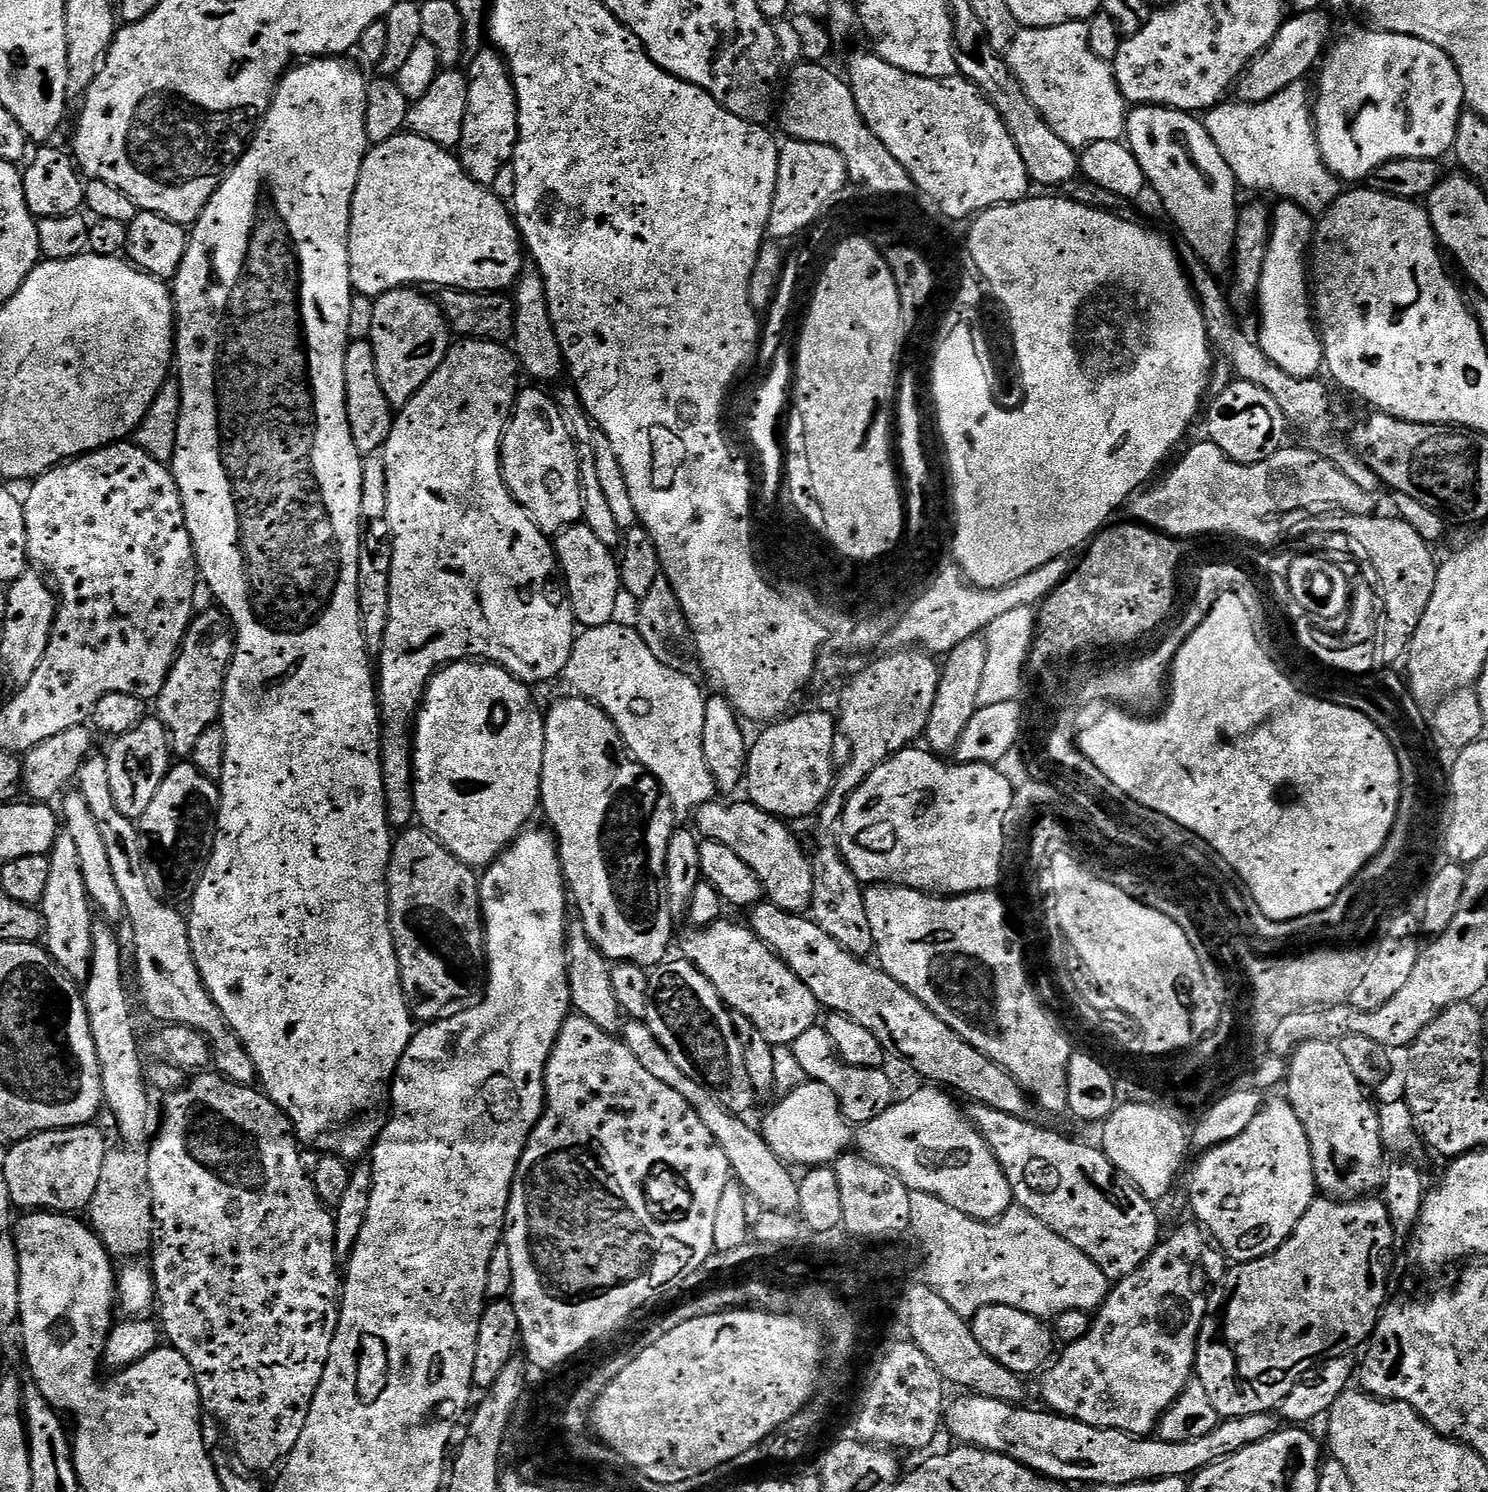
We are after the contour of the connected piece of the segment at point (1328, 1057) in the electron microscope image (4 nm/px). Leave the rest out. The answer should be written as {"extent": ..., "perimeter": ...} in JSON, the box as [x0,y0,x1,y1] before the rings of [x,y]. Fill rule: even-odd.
{"extent":[1287,1040,1386,1198],"perimeter":[[[1310,1040],[1298,1045],[1288,1060],[1287,1084],[1287,1102],[1298,1114],[1310,1142],[1317,1189],[1332,1198],[1362,1198],[1375,1193],[1372,1191],[1383,1185],[1386,1171],[1380,1114],[1364,1084],[1354,1078],[1339,1043]]]}

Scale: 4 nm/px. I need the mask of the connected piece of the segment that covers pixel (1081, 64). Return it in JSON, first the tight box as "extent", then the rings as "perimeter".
{"extent":[1006,20,1122,150],"perimeter":[[[1071,20],[1049,28],[1021,27],[1014,42],[1008,47],[1006,59],[1018,82],[1026,90],[1030,102],[1034,102],[1042,119],[1050,126],[1050,130],[1054,130],[1054,134],[1058,134],[1058,138],[1062,138],[1062,142],[1074,149],[1083,150],[1089,144],[1121,139],[1122,97],[1120,87],[1116,85],[1116,73],[1109,61],[1099,60],[1094,50],[1090,50],[1090,30],[1085,21]]]}

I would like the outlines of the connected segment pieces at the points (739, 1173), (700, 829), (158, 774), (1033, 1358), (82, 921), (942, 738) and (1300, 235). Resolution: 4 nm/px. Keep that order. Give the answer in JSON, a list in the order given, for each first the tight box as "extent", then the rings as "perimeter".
[{"extent":[622,1019,797,1214],"perimeter":[[[633,1019],[627,1021],[622,1028],[622,1039],[634,1054],[634,1058],[638,1058],[638,1062],[642,1062],[645,1070],[654,1074],[654,1078],[658,1078],[658,1082],[666,1082],[666,1086],[670,1086],[670,1090],[678,1090],[678,1094],[682,1094],[682,1098],[686,1098],[686,1102],[690,1102],[690,1106],[694,1106],[698,1118],[702,1118],[702,1122],[706,1125],[706,1130],[710,1130],[710,1134],[714,1134],[718,1146],[722,1146],[722,1151],[726,1154],[726,1162],[730,1162],[732,1167],[732,1176],[739,1180],[744,1191],[748,1193],[749,1197],[754,1198],[755,1203],[757,1200],[764,1207],[765,1213],[792,1214],[797,1211],[797,1177],[795,1175],[792,1177],[788,1173],[789,1165],[774,1154],[772,1147],[764,1141],[763,1135],[757,1129],[755,1132],[744,1121],[747,1119],[726,1110],[722,1106],[722,1102],[718,1102],[718,1098],[714,1098],[711,1090],[704,1084],[699,1084],[694,1078],[682,1074],[682,1070],[678,1070],[678,1066],[674,1064],[674,1058],[670,1058],[670,1054],[666,1054],[662,1042],[658,1042],[645,1021]]]},{"extent":[694,799,813,914],"perimeter":[[[719,799],[709,800],[695,809],[694,828],[705,840],[713,840],[722,846],[730,846],[746,866],[754,870],[758,882],[764,888],[765,897],[783,912],[804,914],[812,903],[813,861],[804,853],[796,841],[789,825],[779,816],[772,816],[766,810],[751,802],[744,804],[720,804]]]},{"extent":[106,718,174,821],"perimeter":[[[145,718],[134,730],[115,737],[106,749],[110,766],[110,791],[114,793],[114,802],[126,818],[139,821],[142,814],[154,802],[158,786],[166,778],[169,768],[174,764],[172,744],[168,740],[168,727],[155,718]]]},{"extent":[970,1304,1054,1374],"perimeter":[[[997,1304],[986,1305],[970,1320],[973,1336],[986,1354],[1017,1374],[1036,1371],[1039,1373],[1049,1363],[1053,1355],[1054,1336],[1049,1325],[1047,1328],[1044,1324],[1047,1323],[1039,1316],[1031,1316],[1022,1310],[1014,1310],[1014,1306],[998,1306]]]},{"extent":[38,831,94,982],"perimeter":[[[61,831],[48,856],[50,878],[46,881],[46,894],[38,906],[44,917],[43,939],[48,940],[46,951],[66,975],[77,982],[84,982],[91,970],[92,928],[94,905],[88,897],[86,882],[83,881],[78,847],[67,831]]]},{"extent":[926,635,986,753],"perimeter":[[[979,635],[963,640],[943,657],[938,694],[934,698],[926,729],[927,747],[933,753],[955,753],[958,738],[962,738],[962,732],[966,730],[966,726],[970,726],[970,718],[974,718],[980,707],[978,690],[982,690],[982,674],[986,674],[986,646]]]},{"extent":[1258,202,1324,379],"perimeter":[[[1280,202],[1274,208],[1272,237],[1268,239],[1266,262],[1260,275],[1258,309],[1260,308],[1261,350],[1286,374],[1294,378],[1313,379],[1321,371],[1324,347],[1314,323],[1314,305],[1310,299],[1310,268],[1306,257],[1314,239],[1314,220],[1291,202]]]}]

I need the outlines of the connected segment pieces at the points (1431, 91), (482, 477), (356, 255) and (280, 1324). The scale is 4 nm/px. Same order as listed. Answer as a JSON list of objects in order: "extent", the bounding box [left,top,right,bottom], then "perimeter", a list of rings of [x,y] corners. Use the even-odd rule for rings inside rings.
[{"extent":[1314,28,1466,182],"perimeter":[[[1356,28],[1353,32],[1348,32],[1340,41],[1327,49],[1322,63],[1319,65],[1320,81],[1314,84],[1314,123],[1316,125],[1316,141],[1320,147],[1320,153],[1324,159],[1324,164],[1335,174],[1337,180],[1347,182],[1347,180],[1356,180],[1352,182],[1364,182],[1367,178],[1375,177],[1376,170],[1386,166],[1386,162],[1395,160],[1406,160],[1418,158],[1422,160],[1439,161],[1440,156],[1444,156],[1453,151],[1456,147],[1456,131],[1460,116],[1466,111],[1464,103],[1464,87],[1462,78],[1454,66],[1454,62],[1438,46],[1430,46],[1430,42],[1422,42],[1413,36],[1406,34],[1394,34],[1393,32],[1382,32],[1371,30],[1367,32],[1364,28]]]},{"extent":[378,339,578,830],"perimeter":[[[465,339],[460,345],[458,344],[449,351],[442,366],[434,370],[434,374],[414,394],[414,398],[410,398],[408,405],[399,409],[398,415],[392,421],[390,438],[382,449],[388,483],[388,531],[392,537],[392,569],[390,570],[390,614],[386,634],[379,645],[380,660],[378,656],[378,699],[382,725],[380,761],[388,823],[396,830],[409,827],[416,816],[416,803],[412,793],[414,721],[420,710],[420,701],[424,699],[424,690],[428,686],[428,681],[436,675],[438,669],[447,664],[459,664],[461,660],[487,662],[504,668],[523,684],[537,686],[536,684],[544,684],[547,680],[559,677],[563,673],[564,667],[570,662],[572,647],[578,635],[576,615],[572,612],[572,602],[561,580],[562,573],[553,541],[545,536],[544,531],[532,521],[527,510],[512,497],[510,490],[504,484],[503,476],[500,475],[500,443],[512,414],[512,406],[516,403],[518,391],[517,357],[505,345],[495,344],[489,340]]]},{"extent":[348,134,526,298],"perimeter":[[[401,134],[381,144],[371,145],[368,153],[364,155],[362,170],[358,174],[358,186],[354,190],[354,198],[352,199],[348,257],[350,258],[350,278],[352,279],[353,293],[369,298],[375,298],[386,294],[390,290],[398,290],[399,288],[424,286],[420,284],[433,284],[434,287],[440,288],[439,290],[504,294],[515,285],[525,271],[526,249],[509,205],[505,201],[498,199],[492,192],[491,187],[470,179],[459,159],[449,149],[438,146],[421,136]]]},{"extent":[146,1070,342,1473],"perimeter":[[[204,1070],[199,1074],[193,1075],[187,1086],[175,1089],[175,1091],[171,1093],[173,1096],[165,1102],[164,1108],[162,1107],[160,1127],[146,1152],[148,1157],[148,1189],[152,1195],[152,1219],[155,1224],[152,1230],[152,1246],[150,1249],[150,1257],[152,1256],[152,1260],[150,1259],[150,1267],[152,1270],[152,1278],[156,1281],[156,1298],[158,1301],[158,1309],[160,1308],[158,1320],[162,1325],[162,1332],[166,1337],[167,1343],[169,1340],[169,1342],[172,1343],[169,1345],[171,1345],[175,1351],[181,1352],[186,1358],[186,1362],[190,1362],[190,1370],[194,1374],[194,1382],[198,1386],[198,1394],[200,1395],[200,1403],[203,1411],[207,1413],[207,1415],[209,1412],[209,1414],[228,1431],[229,1438],[236,1443],[237,1458],[245,1464],[245,1466],[243,1465],[245,1469],[253,1468],[253,1470],[248,1469],[253,1473],[264,1472],[267,1468],[272,1467],[275,1469],[277,1465],[287,1460],[288,1455],[294,1450],[298,1438],[302,1438],[302,1426],[306,1426],[306,1418],[310,1414],[310,1406],[314,1402],[314,1394],[318,1390],[320,1379],[326,1370],[326,1362],[330,1358],[330,1346],[334,1342],[334,1334],[340,1321],[338,1301],[342,1296],[342,1272],[341,1269],[340,1272],[336,1269],[338,1257],[336,1255],[336,1222],[333,1213],[330,1211],[329,1205],[320,1201],[318,1190],[314,1190],[314,1182],[312,1181],[309,1169],[307,1167],[304,1169],[304,1160],[300,1157],[302,1148],[292,1131],[292,1124],[288,1120],[288,1116],[267,1094],[260,1090],[255,1092],[256,1090],[257,1089],[252,1086],[235,1084],[233,1080],[225,1080],[223,1076],[212,1070]]]}]

